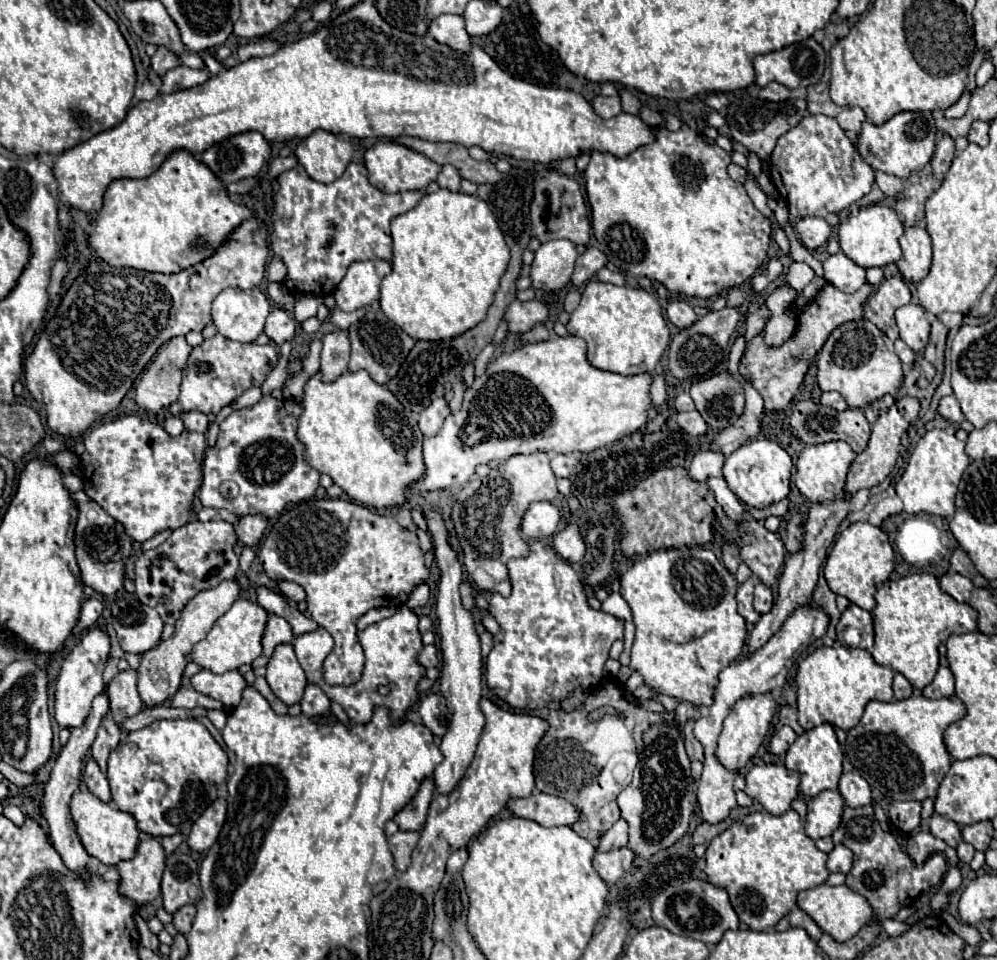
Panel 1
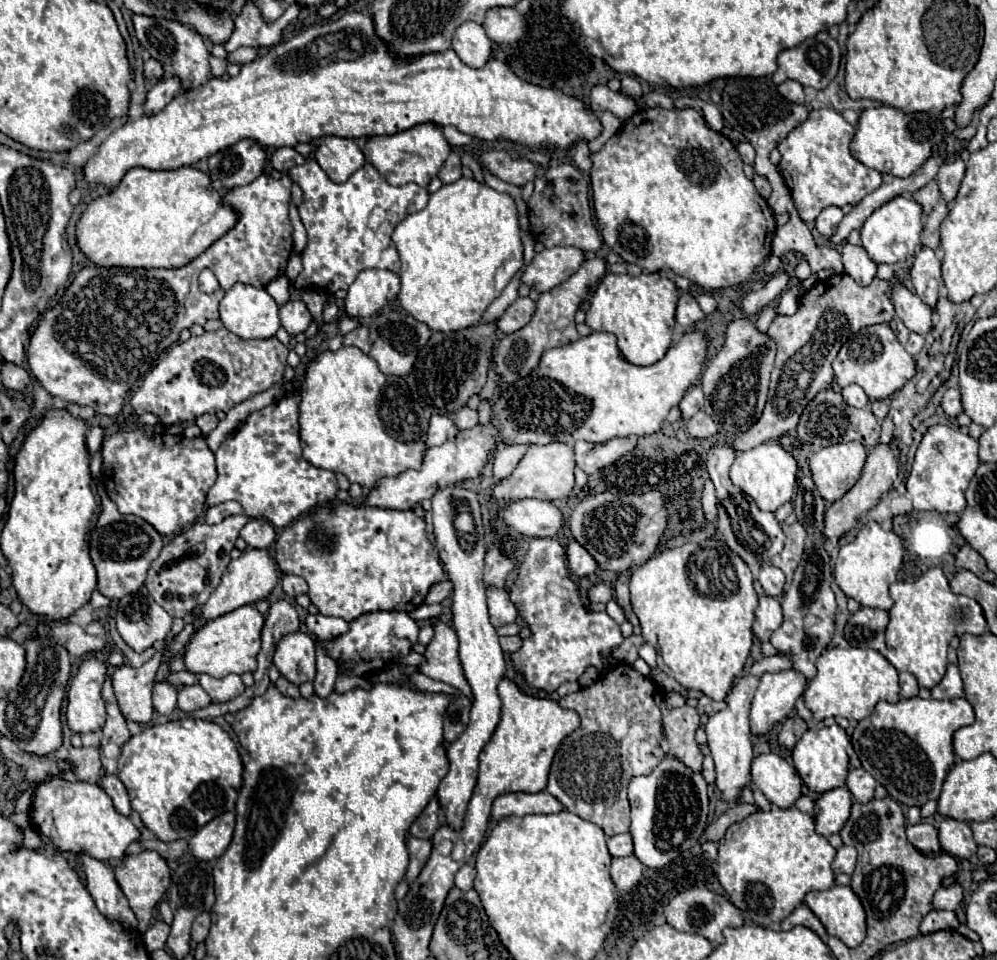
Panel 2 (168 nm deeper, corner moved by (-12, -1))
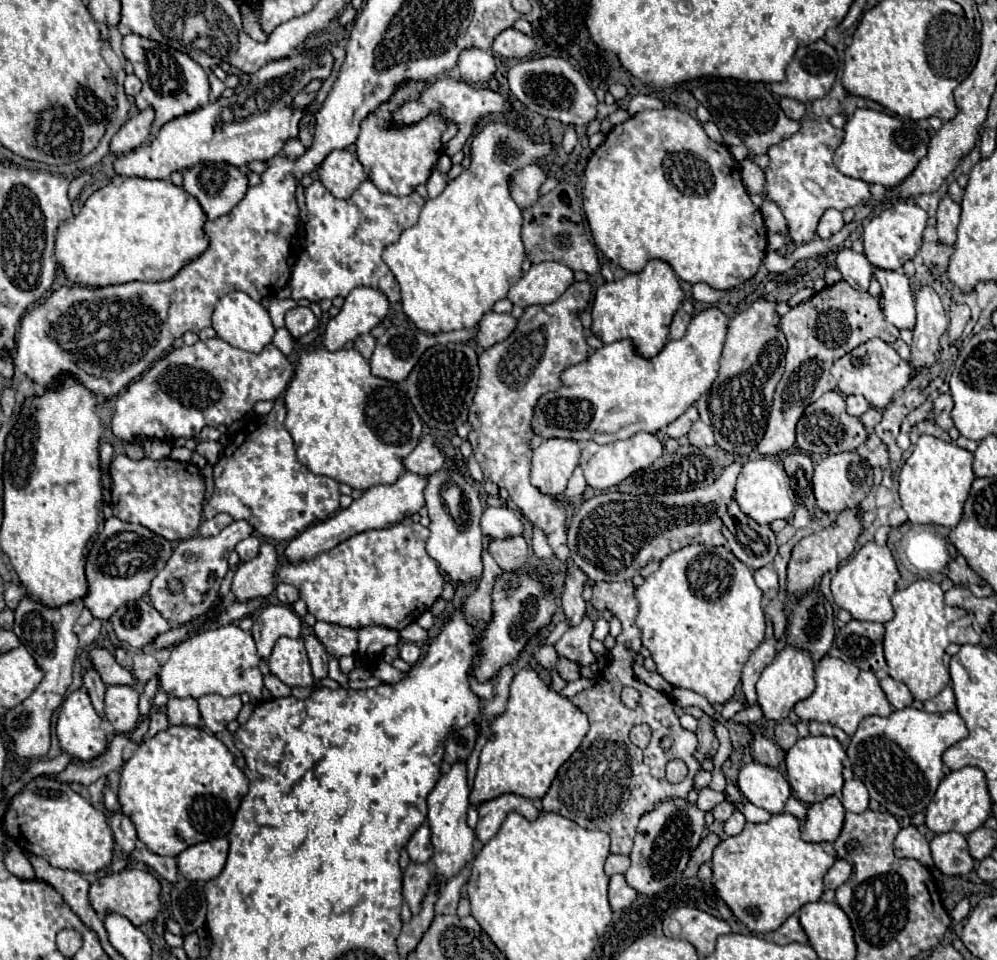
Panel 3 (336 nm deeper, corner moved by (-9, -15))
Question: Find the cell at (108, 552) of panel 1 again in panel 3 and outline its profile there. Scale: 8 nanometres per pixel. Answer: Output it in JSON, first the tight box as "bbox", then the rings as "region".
{"bbox":[83,516,171,620],"region":[[[115,516],[107,518],[103,532],[95,538],[87,554],[87,594],[83,598],[83,604],[91,610],[95,618],[107,620],[119,606],[131,600],[139,600],[147,594],[151,580],[167,564],[171,554],[171,542],[163,536],[147,530],[141,524],[123,522]]]}

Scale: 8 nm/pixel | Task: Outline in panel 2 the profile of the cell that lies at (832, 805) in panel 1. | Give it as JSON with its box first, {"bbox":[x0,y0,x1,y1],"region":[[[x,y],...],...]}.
{"bbox":[816,786,852,836],"region":[[[846,786],[828,790],[816,800],[816,832],[822,836],[832,836],[842,830],[850,816],[852,794]]]}

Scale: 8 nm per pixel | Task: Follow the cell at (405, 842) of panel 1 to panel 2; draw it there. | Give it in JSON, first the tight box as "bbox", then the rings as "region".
{"bbox":[406,836,432,882],"region":[[[412,836],[412,838],[408,838],[406,846],[408,846],[408,852],[410,852],[410,866],[408,866],[408,872],[406,872],[406,880],[414,882],[414,878],[418,878],[422,866],[426,864],[426,860],[432,852],[432,842]]]}

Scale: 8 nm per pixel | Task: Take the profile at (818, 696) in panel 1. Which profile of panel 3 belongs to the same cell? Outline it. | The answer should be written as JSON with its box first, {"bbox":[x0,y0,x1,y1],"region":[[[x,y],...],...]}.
{"bbox":[795,656,893,736],"region":[[[823,656],[819,662],[817,662],[817,668],[815,668],[815,680],[817,680],[817,688],[815,692],[797,702],[795,704],[795,714],[801,718],[801,720],[817,720],[817,722],[829,722],[833,726],[839,726],[843,732],[847,732],[849,736],[855,734],[859,722],[865,718],[865,716],[889,716],[893,712],[891,704],[887,702],[883,690],[879,688],[879,680],[873,672],[867,672],[867,670],[861,670],[857,668],[855,664],[847,664],[839,658],[831,658],[831,656]]]}

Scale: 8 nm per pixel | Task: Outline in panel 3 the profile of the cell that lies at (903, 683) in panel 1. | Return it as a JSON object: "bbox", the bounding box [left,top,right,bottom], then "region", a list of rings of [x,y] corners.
{"bbox":[879,676,913,708],"region":[[[883,676],[879,680],[879,686],[885,692],[885,696],[887,696],[887,700],[889,700],[889,704],[893,708],[907,708],[907,706],[911,706],[913,696],[911,696],[909,688],[903,682],[899,682],[899,680],[891,678],[891,676]]]}

